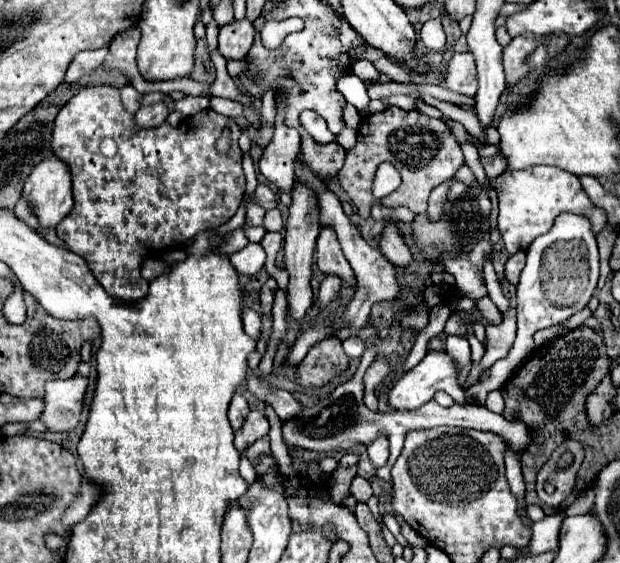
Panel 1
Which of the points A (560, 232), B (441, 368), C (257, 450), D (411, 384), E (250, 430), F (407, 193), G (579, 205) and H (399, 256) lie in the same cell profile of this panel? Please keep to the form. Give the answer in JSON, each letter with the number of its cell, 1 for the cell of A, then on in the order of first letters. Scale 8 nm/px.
{"A":1,"B":2,"C":3,"D":2,"E":4,"F":5,"G":6,"H":7}

